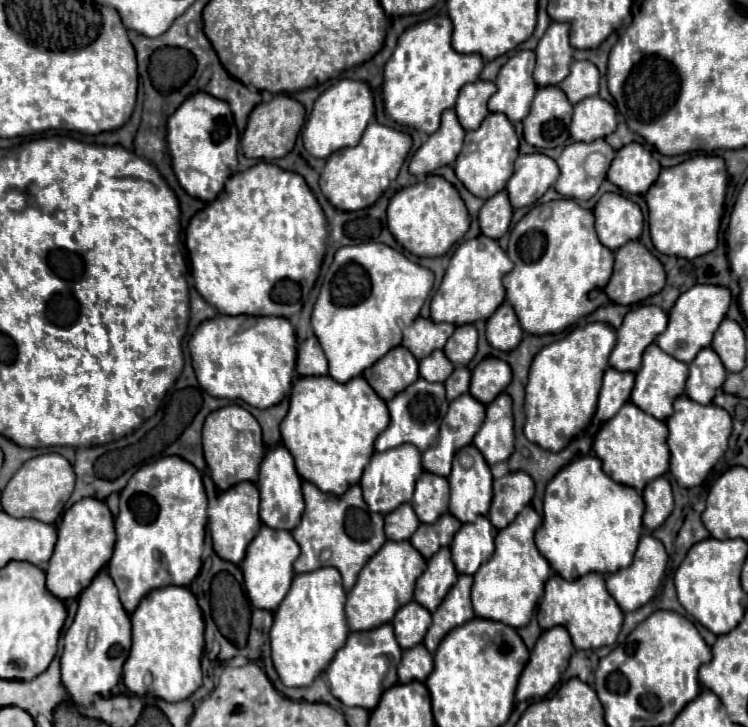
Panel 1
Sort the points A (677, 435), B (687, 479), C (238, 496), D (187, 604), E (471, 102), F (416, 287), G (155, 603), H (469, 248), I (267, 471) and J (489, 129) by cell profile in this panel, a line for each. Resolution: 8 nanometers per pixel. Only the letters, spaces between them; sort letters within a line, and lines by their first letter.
A B
C
D G
E
F
H
I
J

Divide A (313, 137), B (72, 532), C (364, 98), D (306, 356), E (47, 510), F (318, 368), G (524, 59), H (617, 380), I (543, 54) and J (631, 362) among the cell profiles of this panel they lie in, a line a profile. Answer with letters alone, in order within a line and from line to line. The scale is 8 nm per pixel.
A C
B
D F
E
G
H
I
J

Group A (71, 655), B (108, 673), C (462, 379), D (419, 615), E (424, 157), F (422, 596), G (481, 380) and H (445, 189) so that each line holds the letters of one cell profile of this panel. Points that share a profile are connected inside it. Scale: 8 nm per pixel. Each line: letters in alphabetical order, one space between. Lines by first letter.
A B
C
D
E
F
G
H

